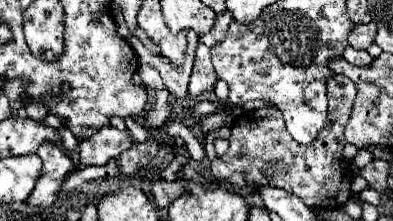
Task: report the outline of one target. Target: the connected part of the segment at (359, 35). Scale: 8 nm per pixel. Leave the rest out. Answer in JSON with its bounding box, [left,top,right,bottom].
[349,23,377,49]

